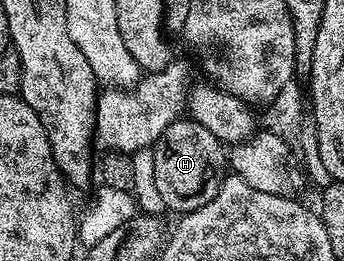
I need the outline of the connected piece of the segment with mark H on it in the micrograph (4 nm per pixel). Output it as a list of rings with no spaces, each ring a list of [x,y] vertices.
[[[182,116],[165,129],[163,136],[152,147],[154,154],[155,185],[166,211],[177,210],[178,215],[203,208],[219,192],[227,177],[227,150],[222,142],[203,124]]]

